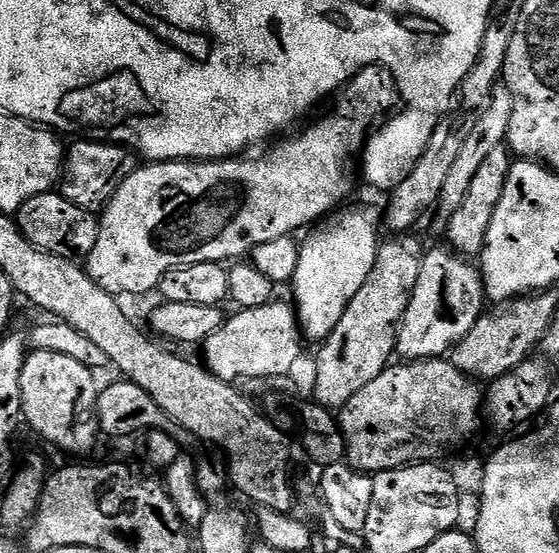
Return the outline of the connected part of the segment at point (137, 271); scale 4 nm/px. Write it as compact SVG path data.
M379 64L365 66L338 91L333 102L334 107L319 122L312 123L295 138L275 141L275 146L259 158L235 156L216 162L179 160L139 165L101 211L96 248L92 248L92 256L84 263L90 279L115 296L154 292L162 278L176 268L241 259L260 244L293 235L301 226L309 227L339 209L354 190L356 159L367 138L395 113L400 95L393 74Z

